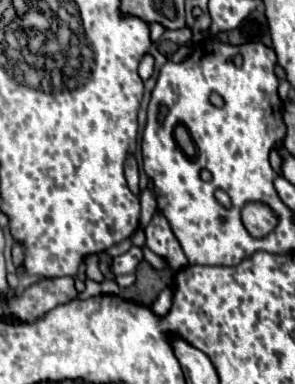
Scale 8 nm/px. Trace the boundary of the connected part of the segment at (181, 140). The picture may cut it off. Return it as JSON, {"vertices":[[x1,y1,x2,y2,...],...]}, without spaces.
{"vertices":[[178,125,174,129,174,139,176,139,178,147,184,151,184,155,188,155,188,157,196,155,196,145,192,143,192,137,190,137,190,133,188,133,188,129,184,125]]}

